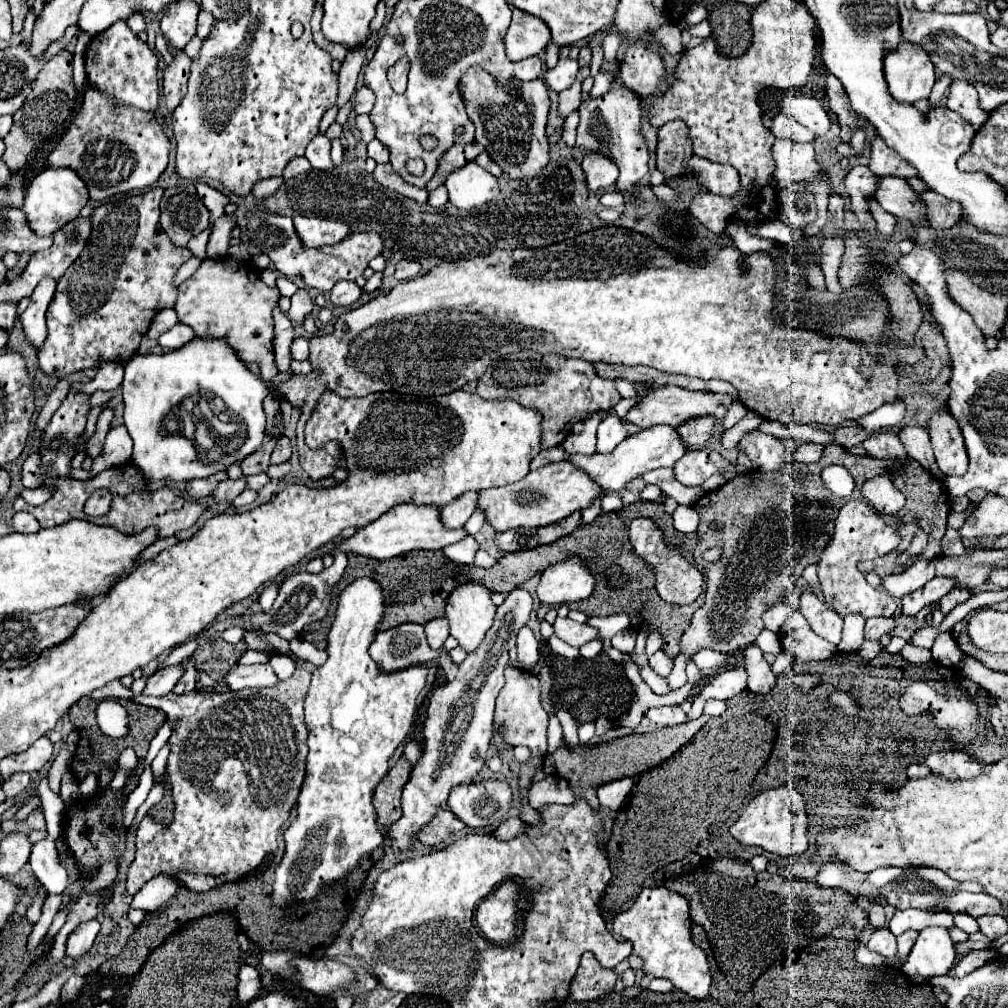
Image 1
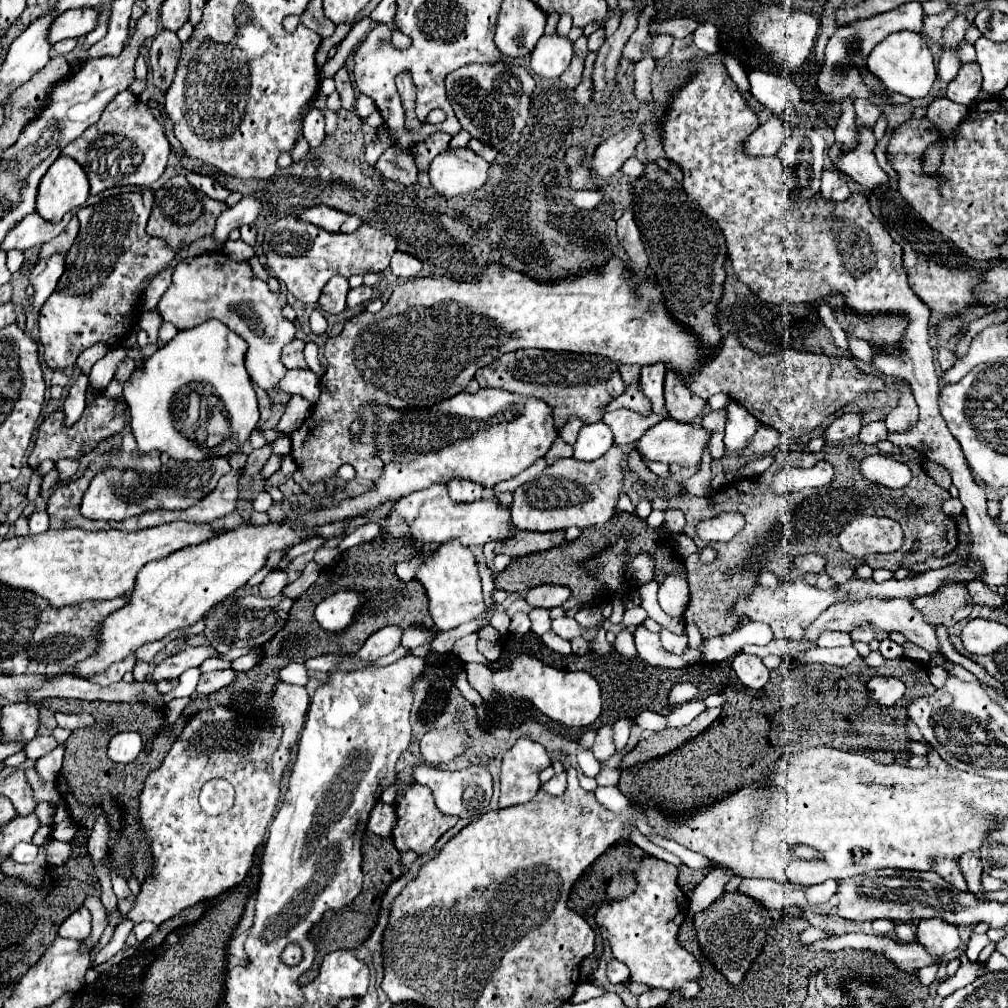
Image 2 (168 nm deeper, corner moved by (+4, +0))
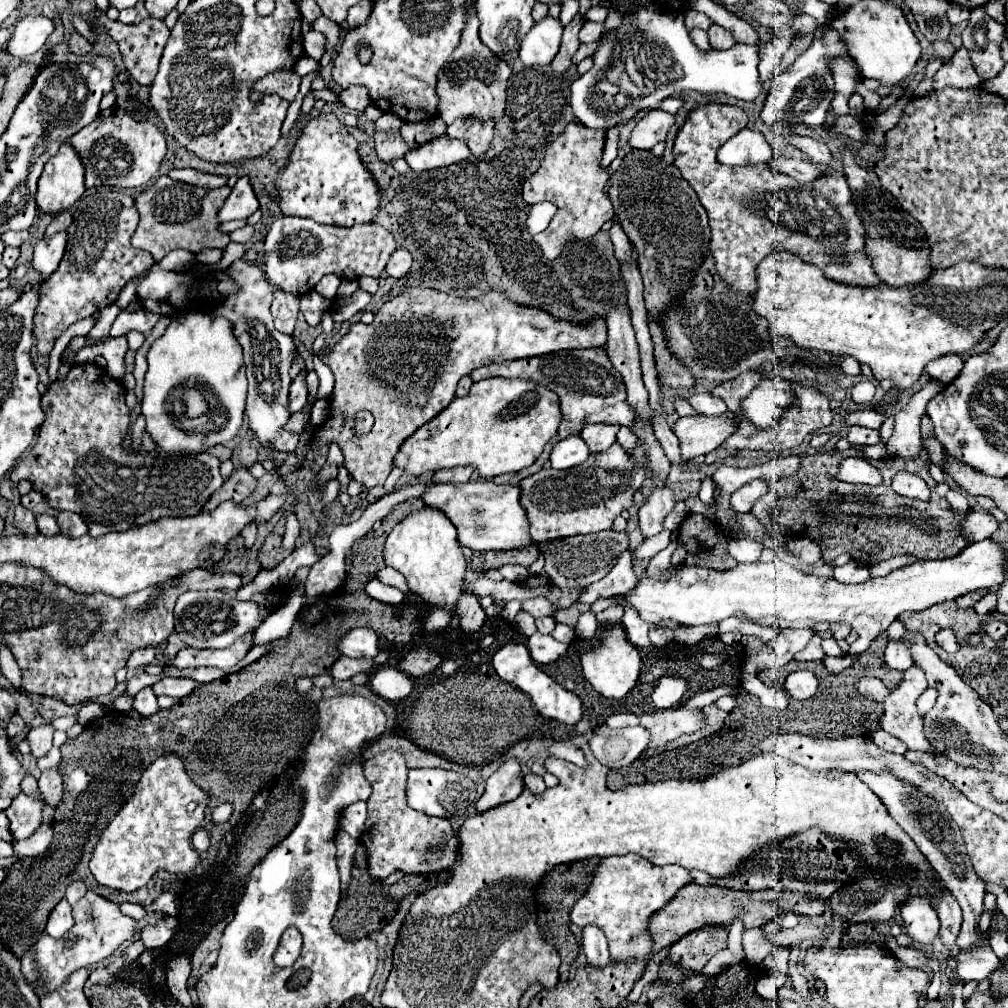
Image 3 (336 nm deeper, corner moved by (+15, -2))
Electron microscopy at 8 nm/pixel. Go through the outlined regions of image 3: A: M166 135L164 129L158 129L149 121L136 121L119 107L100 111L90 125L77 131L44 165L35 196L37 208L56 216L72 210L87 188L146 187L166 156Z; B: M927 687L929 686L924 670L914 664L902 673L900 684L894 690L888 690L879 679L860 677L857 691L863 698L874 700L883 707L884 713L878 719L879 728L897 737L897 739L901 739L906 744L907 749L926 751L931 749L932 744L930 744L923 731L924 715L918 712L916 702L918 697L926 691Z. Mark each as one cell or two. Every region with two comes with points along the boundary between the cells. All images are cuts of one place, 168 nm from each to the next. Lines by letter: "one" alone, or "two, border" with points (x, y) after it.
A: two, border (68, 141), (79, 155), (84, 167), (84, 184), (87, 187)
B: one

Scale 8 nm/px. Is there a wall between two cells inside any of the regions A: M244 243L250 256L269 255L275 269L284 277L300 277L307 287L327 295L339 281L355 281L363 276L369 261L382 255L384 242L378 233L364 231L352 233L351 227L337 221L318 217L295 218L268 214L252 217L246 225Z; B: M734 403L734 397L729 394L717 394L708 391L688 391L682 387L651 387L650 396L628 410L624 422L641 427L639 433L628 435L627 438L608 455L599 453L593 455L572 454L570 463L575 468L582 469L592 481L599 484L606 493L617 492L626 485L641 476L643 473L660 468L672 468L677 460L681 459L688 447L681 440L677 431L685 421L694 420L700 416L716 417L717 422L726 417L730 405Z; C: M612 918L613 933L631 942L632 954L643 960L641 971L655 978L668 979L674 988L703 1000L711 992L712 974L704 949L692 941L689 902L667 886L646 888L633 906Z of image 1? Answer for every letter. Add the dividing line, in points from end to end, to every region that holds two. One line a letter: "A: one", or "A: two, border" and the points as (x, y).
A: two, border (293, 218), (294, 229), (305, 247), (333, 244), (352, 233)
B: two, border (676, 428), (660, 423), (641, 429)
C: one

